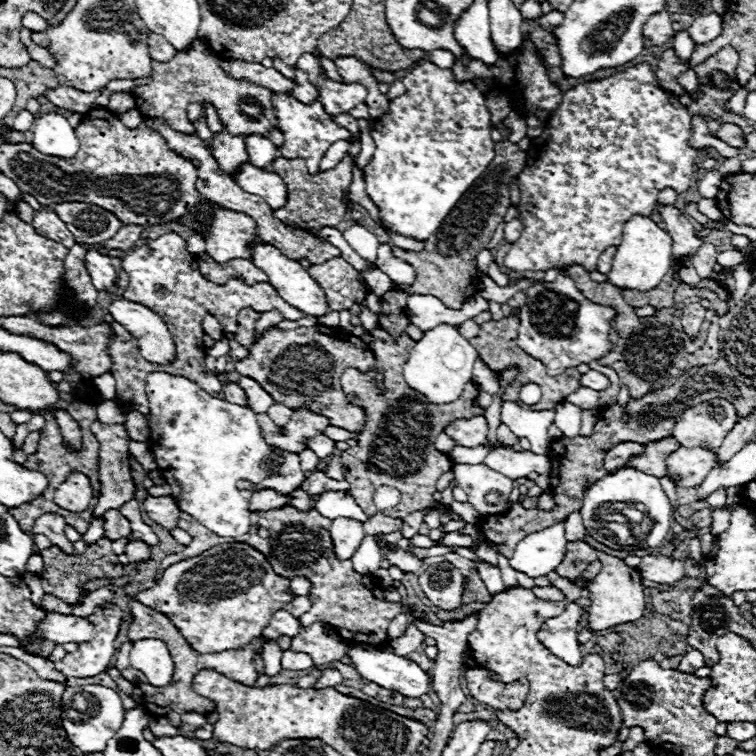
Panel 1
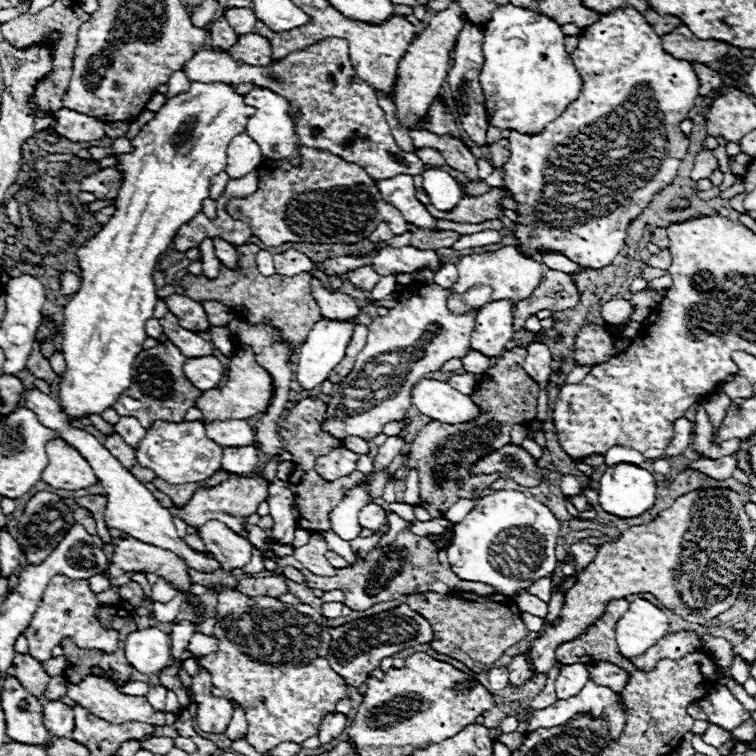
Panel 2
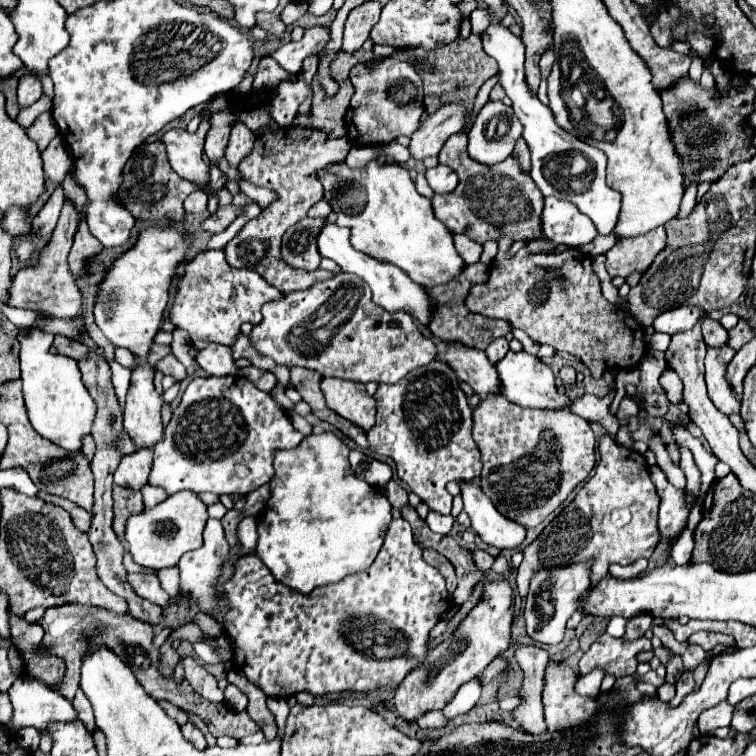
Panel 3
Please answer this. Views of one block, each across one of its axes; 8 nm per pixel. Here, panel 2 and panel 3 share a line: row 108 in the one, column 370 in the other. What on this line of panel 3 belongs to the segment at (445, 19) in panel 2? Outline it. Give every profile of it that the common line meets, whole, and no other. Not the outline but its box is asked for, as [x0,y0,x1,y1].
[320,378,376,432]

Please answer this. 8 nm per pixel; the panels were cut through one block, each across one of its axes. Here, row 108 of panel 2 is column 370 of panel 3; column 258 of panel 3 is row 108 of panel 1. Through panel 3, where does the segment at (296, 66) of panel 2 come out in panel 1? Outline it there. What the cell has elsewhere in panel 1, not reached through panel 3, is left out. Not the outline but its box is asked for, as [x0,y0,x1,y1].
[298,54,366,116]

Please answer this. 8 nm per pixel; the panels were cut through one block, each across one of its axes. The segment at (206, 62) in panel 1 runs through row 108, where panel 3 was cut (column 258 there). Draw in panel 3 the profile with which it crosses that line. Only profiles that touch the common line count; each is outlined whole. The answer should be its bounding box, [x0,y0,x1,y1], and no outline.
[224,126,352,294]

